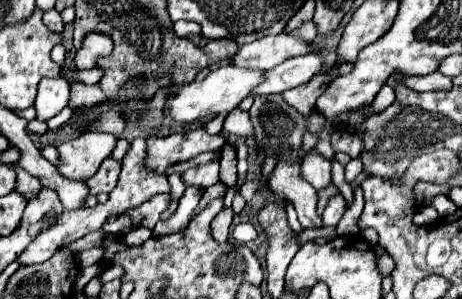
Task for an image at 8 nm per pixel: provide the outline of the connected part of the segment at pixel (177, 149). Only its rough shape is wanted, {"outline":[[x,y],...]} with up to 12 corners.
{"outline":[[194,128],[148,138],[144,164],[164,174],[178,162],[220,150],[226,138]]}

